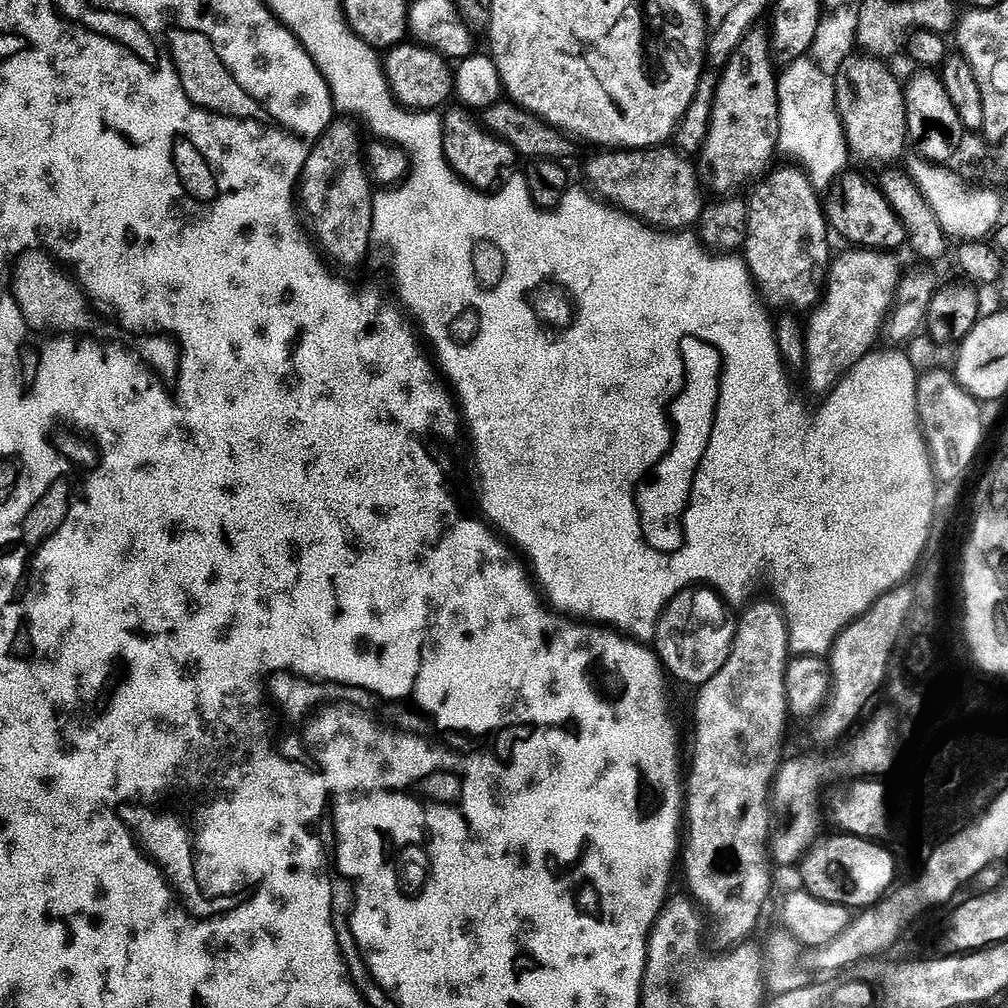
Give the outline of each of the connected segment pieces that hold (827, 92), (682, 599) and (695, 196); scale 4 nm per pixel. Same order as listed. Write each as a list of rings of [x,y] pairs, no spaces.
[[[796,60],[779,73],[780,141],[779,147],[793,156],[807,172],[813,188],[826,190],[849,167],[850,149],[844,137],[844,124],[836,109],[836,82],[812,61]]]
[[[710,588],[684,589],[664,608],[656,624],[654,646],[665,671],[693,688],[714,678],[729,660],[738,622],[723,599]]]
[[[665,145],[633,150],[604,150],[601,153],[584,168],[599,199],[665,231],[683,231],[699,221],[706,207],[706,199],[702,196],[698,172],[687,155]]]

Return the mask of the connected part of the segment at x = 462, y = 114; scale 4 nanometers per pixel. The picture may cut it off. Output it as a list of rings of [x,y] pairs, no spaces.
[[[460,106],[455,107],[449,107],[442,116],[443,154],[464,183],[477,190],[495,189],[515,169],[512,167],[518,161],[518,153],[506,141],[489,132],[471,111]]]

